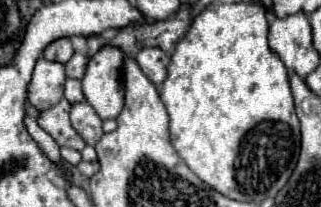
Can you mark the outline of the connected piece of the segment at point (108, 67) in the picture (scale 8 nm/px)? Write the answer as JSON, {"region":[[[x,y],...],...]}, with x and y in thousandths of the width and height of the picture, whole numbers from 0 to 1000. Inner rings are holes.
{"region":[[[318,227],[274,295],[255,440],[318,575],[355,575],[386,517],[386,420],[374,391],[380,285],[386,266],[374,237]]]}

